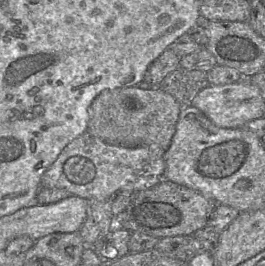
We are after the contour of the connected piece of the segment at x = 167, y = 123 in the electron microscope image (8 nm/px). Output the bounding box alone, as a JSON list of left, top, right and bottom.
[87,86,182,150]

